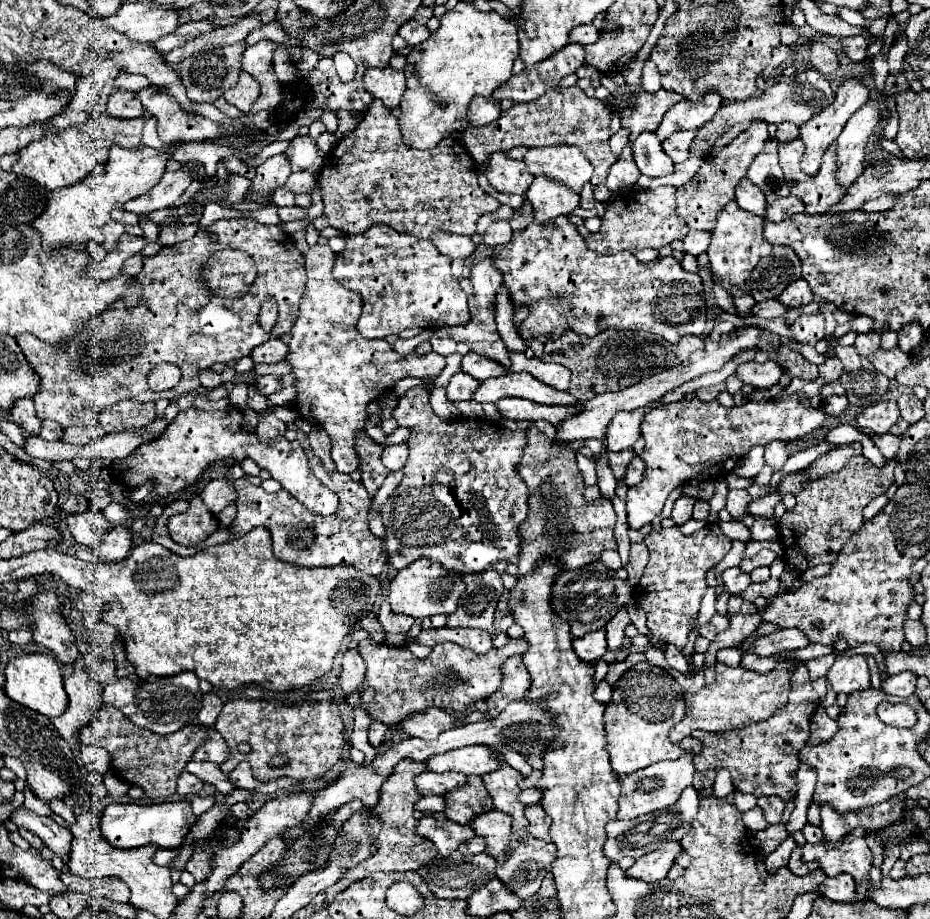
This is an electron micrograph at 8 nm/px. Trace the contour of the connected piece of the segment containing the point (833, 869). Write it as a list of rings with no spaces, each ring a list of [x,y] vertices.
[[[864,838],[844,842],[836,848],[828,848],[826,844],[806,844],[802,848],[802,860],[818,862],[826,876],[836,876],[846,872],[856,880],[868,876],[872,868],[872,852],[866,846]]]

